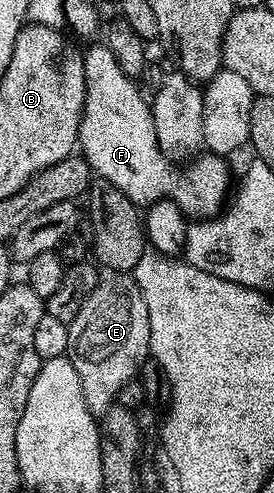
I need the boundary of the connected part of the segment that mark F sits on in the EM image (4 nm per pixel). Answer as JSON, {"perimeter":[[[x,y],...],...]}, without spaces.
{"perimeter":[[[107,45],[85,50],[83,57],[86,101],[78,151],[93,172],[110,181],[110,185],[118,185],[118,189],[137,205],[151,205],[160,199],[168,199],[183,215],[196,221],[217,214],[230,195],[228,167],[224,164],[227,162],[219,155],[204,153],[193,158],[185,171],[175,167],[172,164],[175,162],[160,148],[149,100],[140,96],[137,80],[118,69],[118,61],[114,61],[114,53],[110,53]]]}

